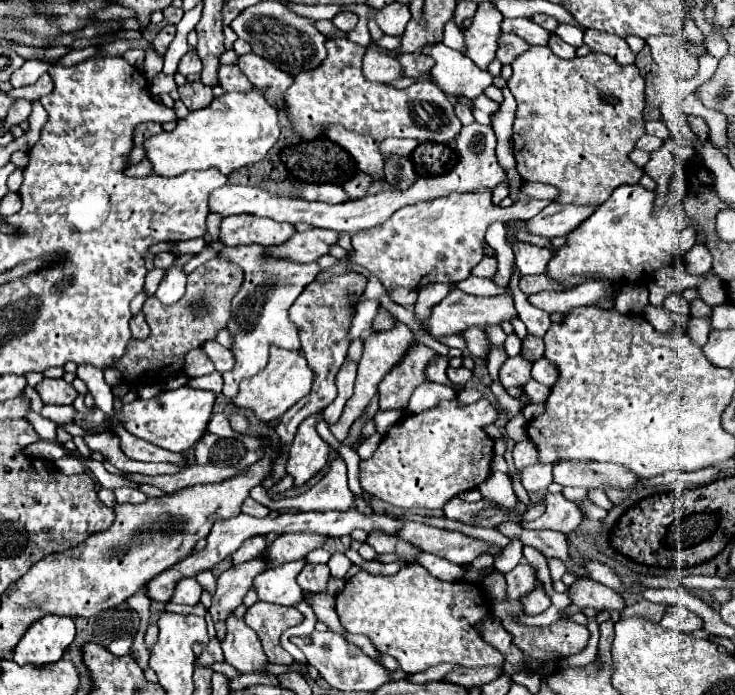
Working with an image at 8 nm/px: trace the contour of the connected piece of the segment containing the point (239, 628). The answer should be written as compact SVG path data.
M228 615L226 619L226 637L222 641L222 651L226 661L242 673L264 673L262 667L268 663L260 639L244 623L244 619L236 615Z

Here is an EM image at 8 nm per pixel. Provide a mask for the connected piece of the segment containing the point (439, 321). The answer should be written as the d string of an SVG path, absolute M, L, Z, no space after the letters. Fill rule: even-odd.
M452 289L448 293L448 297L442 299L440 305L436 305L432 309L432 315L428 319L428 329L426 333L440 339L444 335L456 335L456 331L460 331L460 327L472 327L472 325L500 325L502 321L510 321L514 319L516 307L514 307L514 299L512 293L502 293L502 295L494 295L494 297L476 297L476 295L466 295L460 289Z

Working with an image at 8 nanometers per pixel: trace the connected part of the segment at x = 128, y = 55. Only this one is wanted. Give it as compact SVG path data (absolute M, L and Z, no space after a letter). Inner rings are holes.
M128 49L122 57L124 57L132 67L136 67L136 69L140 69L142 63L144 63L144 51L142 51L142 49Z

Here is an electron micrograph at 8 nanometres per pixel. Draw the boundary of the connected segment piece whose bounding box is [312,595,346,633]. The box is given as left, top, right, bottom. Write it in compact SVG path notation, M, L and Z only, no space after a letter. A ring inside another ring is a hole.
M318 595L318 599L312 599L312 609L318 615L318 621L326 623L330 631L336 631L336 633L346 631L344 625L340 623L336 611L334 611L334 597L330 597L330 595Z

